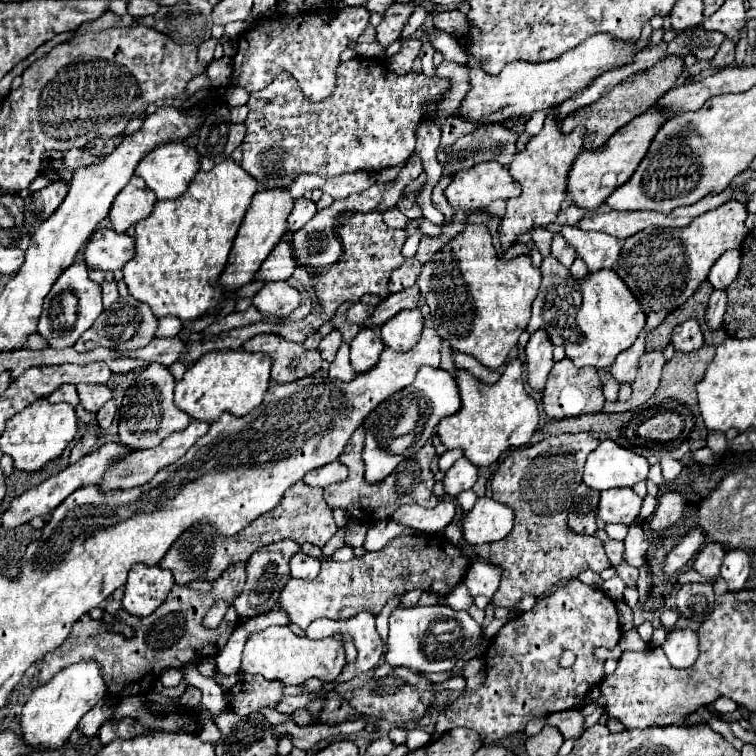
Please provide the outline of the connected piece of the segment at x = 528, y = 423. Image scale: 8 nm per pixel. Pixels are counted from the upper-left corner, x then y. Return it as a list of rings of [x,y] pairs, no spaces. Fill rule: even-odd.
[[[519,358],[511,360],[495,384],[485,384],[469,370],[455,372],[461,408],[455,414],[443,418],[437,426],[437,434],[447,450],[461,448],[465,458],[481,468],[493,464],[505,450],[529,444],[539,422],[539,410],[537,402],[525,390],[523,368],[525,366]]]

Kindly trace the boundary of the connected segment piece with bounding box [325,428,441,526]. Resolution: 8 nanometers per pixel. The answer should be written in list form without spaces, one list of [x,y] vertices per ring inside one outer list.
[[[359,428],[351,440],[347,442],[343,454],[341,454],[341,462],[349,468],[349,478],[345,482],[339,482],[339,484],[331,484],[325,488],[325,502],[335,510],[335,508],[341,508],[345,510],[347,516],[359,520],[359,522],[365,522],[365,524],[375,524],[377,520],[385,520],[385,518],[391,518],[393,512],[403,506],[403,504],[421,504],[425,508],[433,508],[441,502],[439,496],[433,494],[433,484],[435,484],[435,478],[433,478],[433,472],[431,472],[431,460],[435,458],[435,446],[431,444],[433,438],[429,438],[425,442],[425,446],[413,456],[413,458],[407,458],[399,464],[397,470],[393,470],[393,474],[389,474],[389,478],[381,480],[381,482],[375,482],[375,484],[369,484],[365,482],[365,476],[363,476],[363,462],[361,462],[361,452],[363,452],[363,438],[365,438],[365,428]]]

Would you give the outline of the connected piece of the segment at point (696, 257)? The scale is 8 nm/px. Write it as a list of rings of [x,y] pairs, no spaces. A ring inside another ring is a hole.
[[[733,200],[717,210],[701,214],[687,228],[655,228],[649,232],[641,230],[623,242],[617,274],[641,302],[641,308],[647,314],[647,326],[637,342],[629,350],[621,352],[609,368],[609,374],[619,384],[631,384],[635,380],[637,362],[645,350],[645,334],[659,326],[669,312],[679,308],[697,290],[697,286],[707,278],[713,262],[725,250],[741,248],[749,232],[745,226],[747,214],[747,206]]]

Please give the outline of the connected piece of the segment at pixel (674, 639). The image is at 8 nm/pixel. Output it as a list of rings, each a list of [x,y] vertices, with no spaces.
[[[689,628],[683,630],[669,630],[665,642],[661,644],[661,650],[665,650],[669,662],[675,668],[689,668],[697,660],[699,648],[697,648],[697,634]]]

